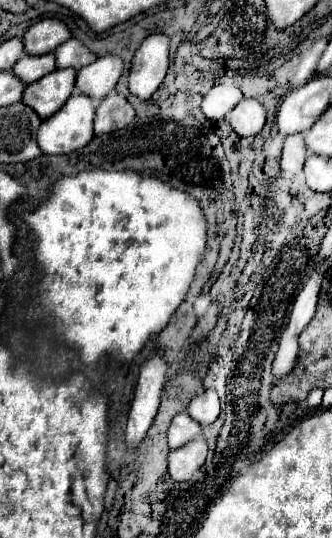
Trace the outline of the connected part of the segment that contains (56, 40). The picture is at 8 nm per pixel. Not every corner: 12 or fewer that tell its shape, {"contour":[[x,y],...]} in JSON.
{"contour":[[43,19],[25,31],[29,55],[51,53],[71,31],[63,21]]}

